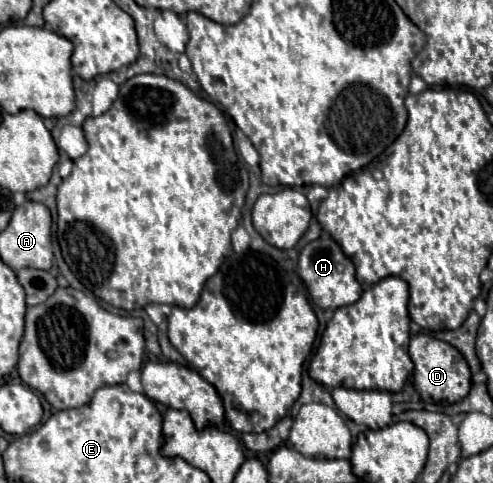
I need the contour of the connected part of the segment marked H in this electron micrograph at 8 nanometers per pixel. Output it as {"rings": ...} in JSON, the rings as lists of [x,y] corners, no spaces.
{"rings":[[[326,233],[320,239],[310,241],[302,249],[300,261],[298,261],[298,275],[302,277],[310,293],[310,299],[322,309],[338,309],[338,307],[356,303],[362,295],[362,287],[354,275],[354,263],[344,255],[342,247]]]}

